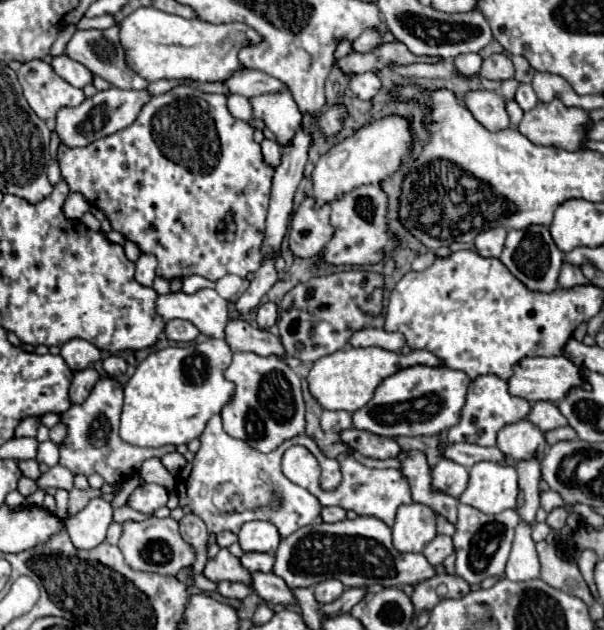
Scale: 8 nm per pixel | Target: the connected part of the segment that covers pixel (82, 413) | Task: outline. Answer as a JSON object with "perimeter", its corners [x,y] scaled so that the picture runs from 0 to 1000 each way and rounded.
{"perimeter":[[[164,602],[154,614],[151,627],[134,643],[121,643],[114,652],[101,659],[101,668],[114,678],[108,703],[98,706],[101,713],[101,738],[111,741],[121,754],[154,754],[164,751],[177,767],[200,767],[210,757],[224,754],[240,729],[270,725],[273,719],[290,716],[286,706],[280,710],[224,710],[207,703],[197,694],[197,659],[204,643],[204,617],[200,611],[184,602]]]}

